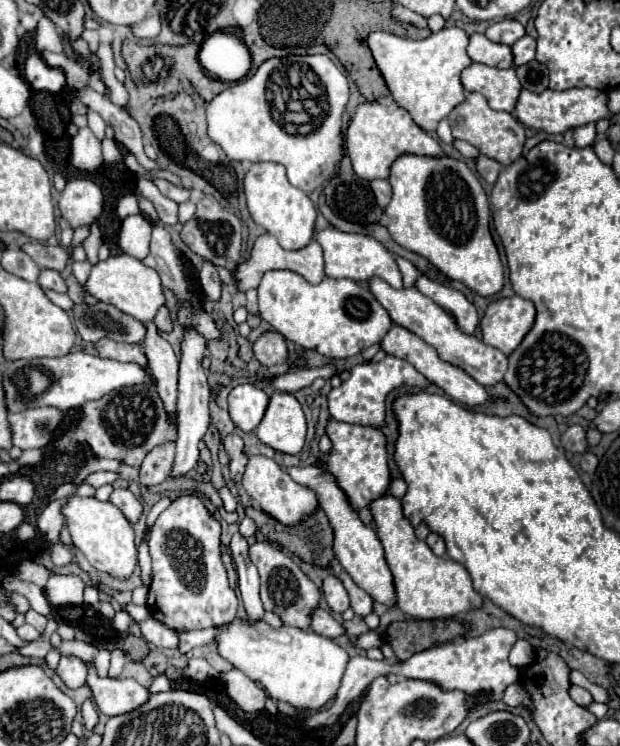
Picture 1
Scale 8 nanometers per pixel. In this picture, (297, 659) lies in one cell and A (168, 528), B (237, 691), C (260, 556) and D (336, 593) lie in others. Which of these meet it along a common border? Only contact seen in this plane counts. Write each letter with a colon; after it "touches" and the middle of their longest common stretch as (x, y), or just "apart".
A: touches (226, 623)
B: touches (251, 679)
C: touches (296, 627)
D: apart

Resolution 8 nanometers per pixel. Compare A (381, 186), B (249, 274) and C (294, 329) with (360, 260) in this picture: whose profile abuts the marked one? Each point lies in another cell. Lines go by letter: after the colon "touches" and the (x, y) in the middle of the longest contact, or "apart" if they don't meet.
A: apart
B: touches (322, 255)
C: touches (346, 278)

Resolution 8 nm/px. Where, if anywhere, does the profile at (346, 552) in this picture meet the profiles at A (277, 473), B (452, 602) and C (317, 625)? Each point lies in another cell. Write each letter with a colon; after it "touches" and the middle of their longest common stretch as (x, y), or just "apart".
A: touches (303, 485)
B: touches (386, 562)
C: apart

